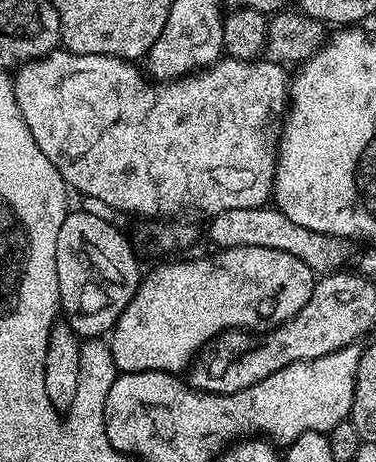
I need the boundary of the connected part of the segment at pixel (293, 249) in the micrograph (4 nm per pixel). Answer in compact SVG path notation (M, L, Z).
M267 205L250 207L249 209L229 209L210 218L209 237L215 247L255 247L281 249L291 253L316 273L331 273L340 270L351 255L352 242L340 235L317 233L305 229L295 222L289 222L278 208Z

